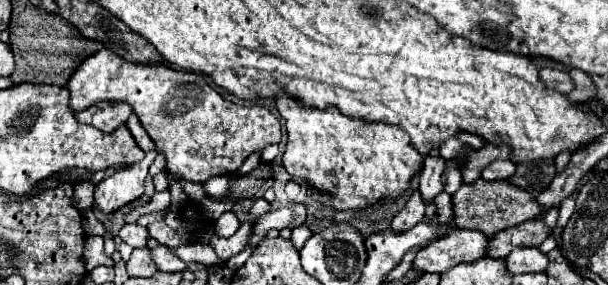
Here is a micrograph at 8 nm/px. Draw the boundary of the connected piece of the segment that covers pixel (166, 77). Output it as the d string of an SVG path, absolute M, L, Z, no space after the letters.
M102 48L100 52L86 58L78 70L70 76L66 84L70 92L70 110L74 114L98 104L98 102L126 102L132 106L134 114L138 116L140 124L146 128L148 136L156 144L156 152L162 152L168 162L168 172L190 182L206 182L214 176L228 176L236 172L244 160L254 154L262 152L268 144L280 144L280 122L276 116L264 106L238 106L226 102L212 86L206 82L202 74L174 70L170 66L140 66L128 60L118 58L114 52Z

